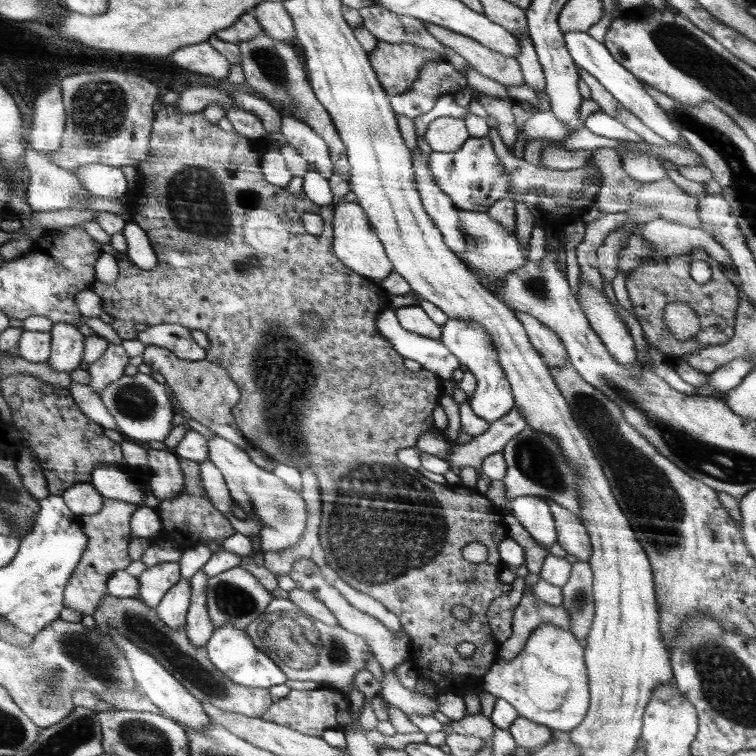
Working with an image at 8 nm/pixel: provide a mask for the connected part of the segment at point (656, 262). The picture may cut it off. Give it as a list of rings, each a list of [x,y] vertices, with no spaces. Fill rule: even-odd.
[[[693,248],[688,254],[665,257],[651,256],[644,266],[632,269],[625,278],[625,287],[628,291],[636,318],[641,324],[647,342],[657,345],[664,352],[668,360],[682,358],[694,354],[706,346],[718,346],[733,338],[736,331],[737,308],[740,306],[740,295],[725,272],[725,267],[714,260],[714,273],[710,281],[699,284],[690,277],[690,263],[692,260],[714,260],[706,256],[703,248]],[[674,301],[685,302],[694,310],[699,318],[700,332],[688,340],[678,340],[666,326],[664,314],[668,304]]]

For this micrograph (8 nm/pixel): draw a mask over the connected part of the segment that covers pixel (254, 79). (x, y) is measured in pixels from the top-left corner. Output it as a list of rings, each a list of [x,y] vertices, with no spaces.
[[[260,34],[255,36],[252,40],[238,43],[240,50],[240,66],[244,69],[244,77],[246,83],[254,89],[258,94],[262,94],[263,98],[266,98],[268,102],[274,105],[281,112],[282,116],[288,114],[299,121],[304,121],[318,136],[324,139],[324,142],[328,145],[331,161],[334,165],[334,172],[340,175],[342,180],[350,182],[351,172],[349,165],[348,149],[345,147],[345,143],[341,140],[340,131],[333,123],[332,117],[329,115],[329,111],[325,109],[315,97],[312,86],[308,82],[308,75],[304,72],[304,66],[300,63],[296,52],[294,51],[293,44],[290,42],[282,42],[279,40],[271,39],[268,35]]]

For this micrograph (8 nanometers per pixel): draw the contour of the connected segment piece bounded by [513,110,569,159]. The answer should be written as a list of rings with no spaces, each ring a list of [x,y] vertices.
[[[537,110],[520,129],[520,135],[513,144],[513,154],[516,154],[516,158],[522,159],[522,148],[525,148],[526,143],[539,140],[562,140],[567,136],[568,129],[567,124],[556,119],[552,111]]]

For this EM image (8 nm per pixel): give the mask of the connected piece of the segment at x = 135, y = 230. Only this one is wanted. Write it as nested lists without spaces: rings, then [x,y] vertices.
[[[131,220],[128,222],[123,234],[127,243],[126,254],[137,271],[158,268],[156,249],[152,246],[152,239],[145,228]]]

